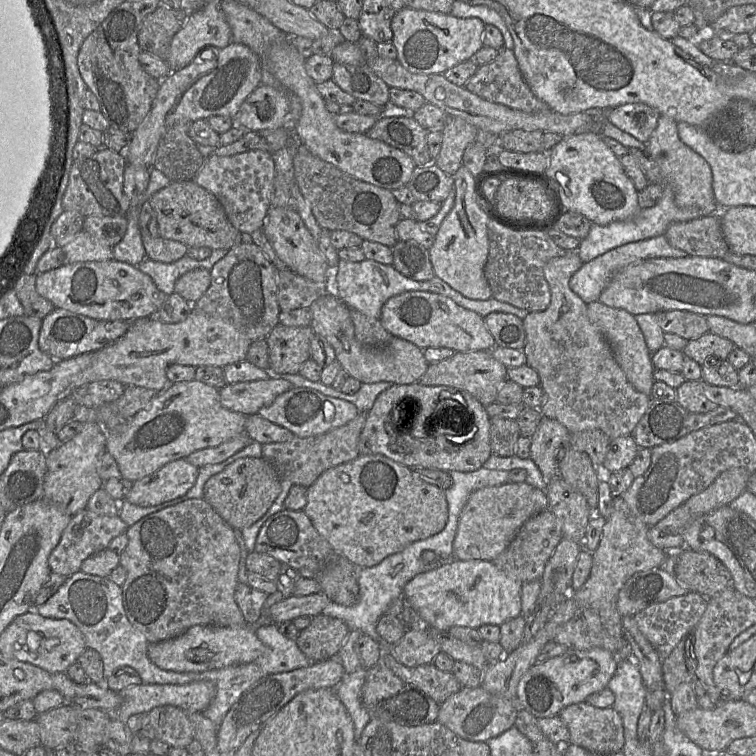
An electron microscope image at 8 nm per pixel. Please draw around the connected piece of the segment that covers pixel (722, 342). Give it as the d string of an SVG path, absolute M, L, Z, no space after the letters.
M708 331L698 338L688 340L682 352L685 357L691 358L703 366L727 360L734 348L734 343L729 339Z

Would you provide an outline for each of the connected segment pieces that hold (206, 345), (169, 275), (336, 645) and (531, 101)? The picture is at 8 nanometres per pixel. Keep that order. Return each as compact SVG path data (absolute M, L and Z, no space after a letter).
M194 305L189 316L184 321L175 324L164 323L156 318L136 319L129 323L129 329L124 336L103 349L94 352L90 365L70 383L70 391L96 381L114 380L124 386L139 386L161 393L170 385L166 376L166 370L169 366L179 364L195 368L198 366L218 366L223 368L229 364L246 361L247 351L251 342L229 322L196 310Z
M223 249L212 250L211 255L204 260L196 260L185 255L171 263L158 262L146 257L137 268L150 276L160 291L170 295L174 292L174 286L179 277L198 268L210 271L214 264L226 255L227 251Z
M321 613L311 618L309 626L300 631L295 642L306 657L319 662L335 658L350 632L342 620Z
M501 48L498 56L492 62L479 66L464 87L490 102L503 104L523 112L540 113L552 111L545 102L533 94L523 78L513 50L510 49Z

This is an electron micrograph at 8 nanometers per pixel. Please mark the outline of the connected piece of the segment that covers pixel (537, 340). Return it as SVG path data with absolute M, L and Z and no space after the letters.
M576 251L567 252L545 264L543 273L549 285L551 301L544 311L529 312L522 320L525 330L525 345L522 351L526 356L526 364L538 373L540 386L545 393L545 402L539 408L544 417L558 421L570 433L600 430L613 440L632 434L645 414L651 397L637 391L627 380L604 335L590 322L587 304L571 290L570 278L582 265Z

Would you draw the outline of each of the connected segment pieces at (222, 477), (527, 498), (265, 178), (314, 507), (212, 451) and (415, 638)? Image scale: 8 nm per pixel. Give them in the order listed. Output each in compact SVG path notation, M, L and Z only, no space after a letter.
M263 457L240 458L211 476L204 485L204 499L233 528L243 529L257 522L269 510L282 489L282 480Z
M511 482L474 491L459 517L453 557L464 561L493 561L509 546L526 521L546 509L546 494L527 482Z
M251 150L231 156L212 154L194 178L194 182L212 193L221 203L228 221L244 236L263 229L271 207L271 191L276 175L272 155L263 150Z
M359 455L350 462L326 470L307 488L307 504L303 511L317 532L331 545L336 554L347 559L358 569L373 567L386 557L401 551L409 544L440 533L445 528L448 520L448 504L445 491L420 479L413 469L401 465L383 455Z
M243 432L216 447L197 450L187 456L185 459L198 468L205 465L221 463L245 448L251 442L252 440L248 434Z
M407 628L402 639L392 646L393 657L407 667L432 664L440 646L420 629Z

